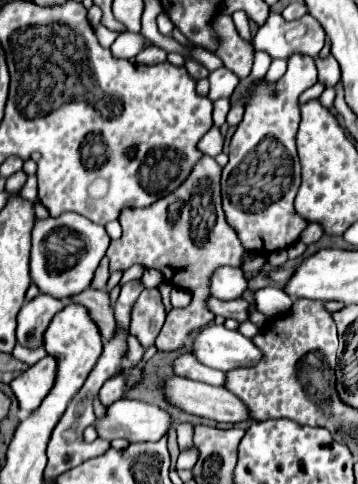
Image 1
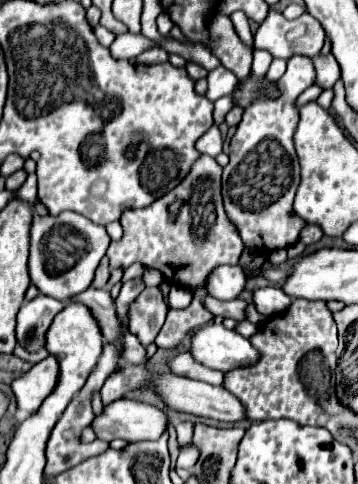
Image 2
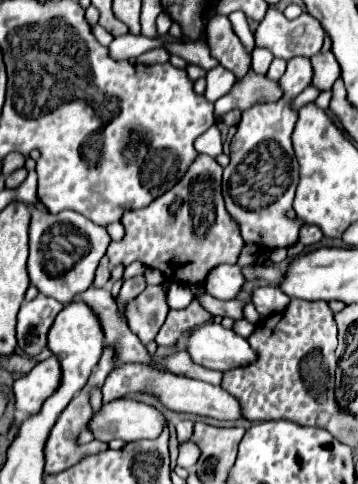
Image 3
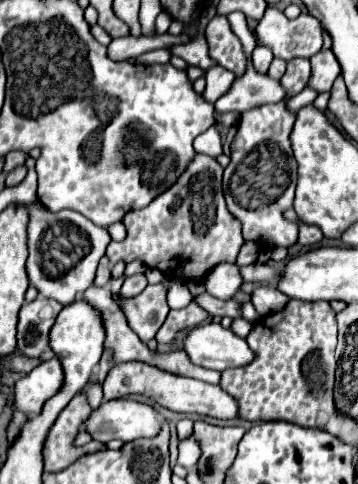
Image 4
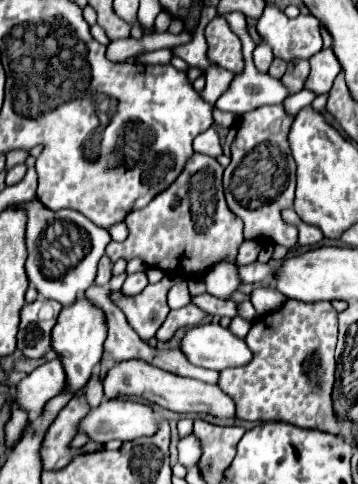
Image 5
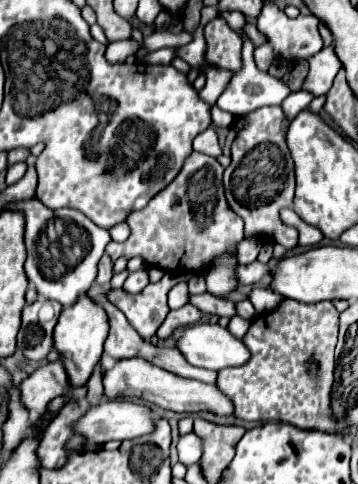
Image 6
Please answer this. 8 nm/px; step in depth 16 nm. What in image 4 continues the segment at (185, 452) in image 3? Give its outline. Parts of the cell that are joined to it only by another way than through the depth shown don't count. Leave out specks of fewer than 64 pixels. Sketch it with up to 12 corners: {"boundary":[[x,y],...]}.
{"boundary":[[194,436],[180,440],[178,464],[192,468],[200,458]]}

